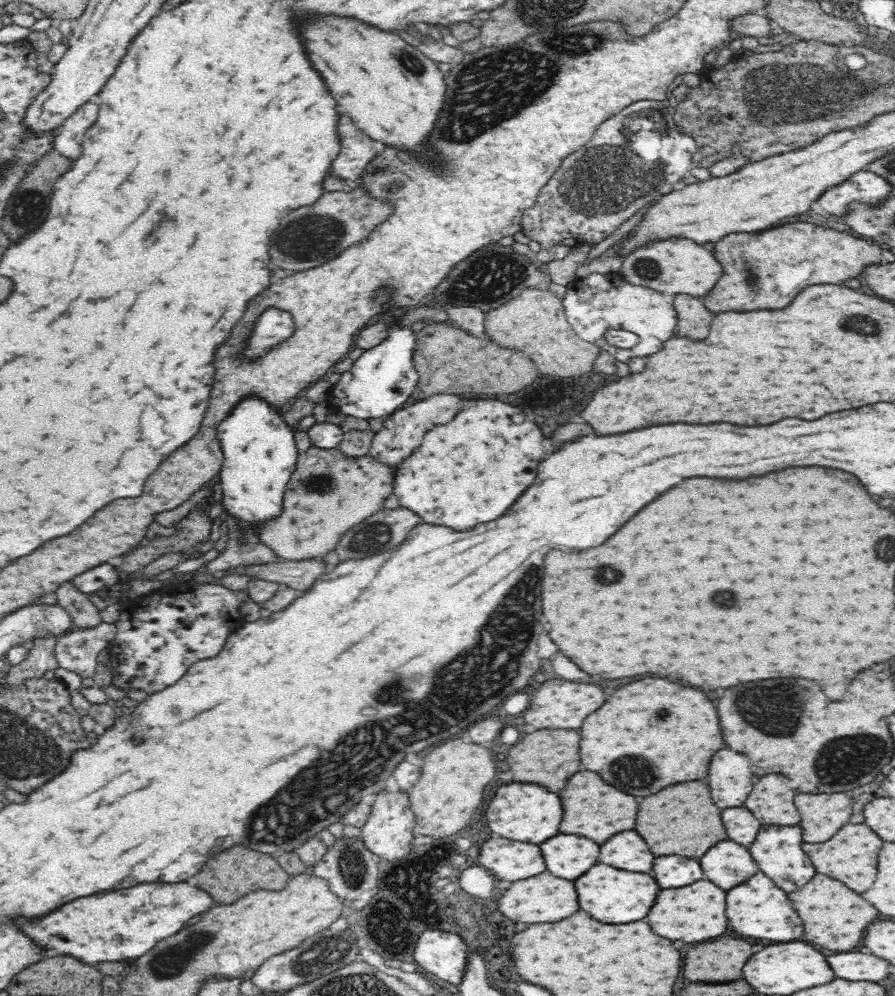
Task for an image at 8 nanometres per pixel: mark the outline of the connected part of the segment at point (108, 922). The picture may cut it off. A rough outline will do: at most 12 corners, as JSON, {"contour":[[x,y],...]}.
{"contour":[[186,882],[72,900],[12,924],[84,964],[150,952],[210,906]]}

